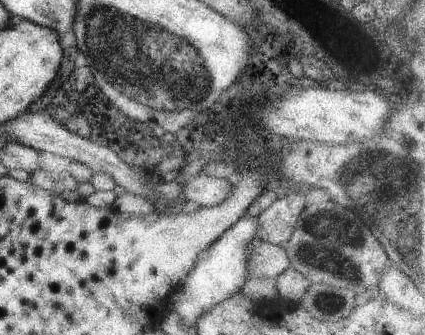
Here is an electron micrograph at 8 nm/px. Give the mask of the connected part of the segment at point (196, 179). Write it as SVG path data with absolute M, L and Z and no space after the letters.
M202 172L191 177L185 185L181 197L190 205L213 207L226 200L233 193L233 185L228 179L217 179Z

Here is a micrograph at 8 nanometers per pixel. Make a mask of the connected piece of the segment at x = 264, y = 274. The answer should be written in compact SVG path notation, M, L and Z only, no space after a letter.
M258 239L251 242L249 254L247 269L252 277L275 279L291 268L291 260L284 246Z

